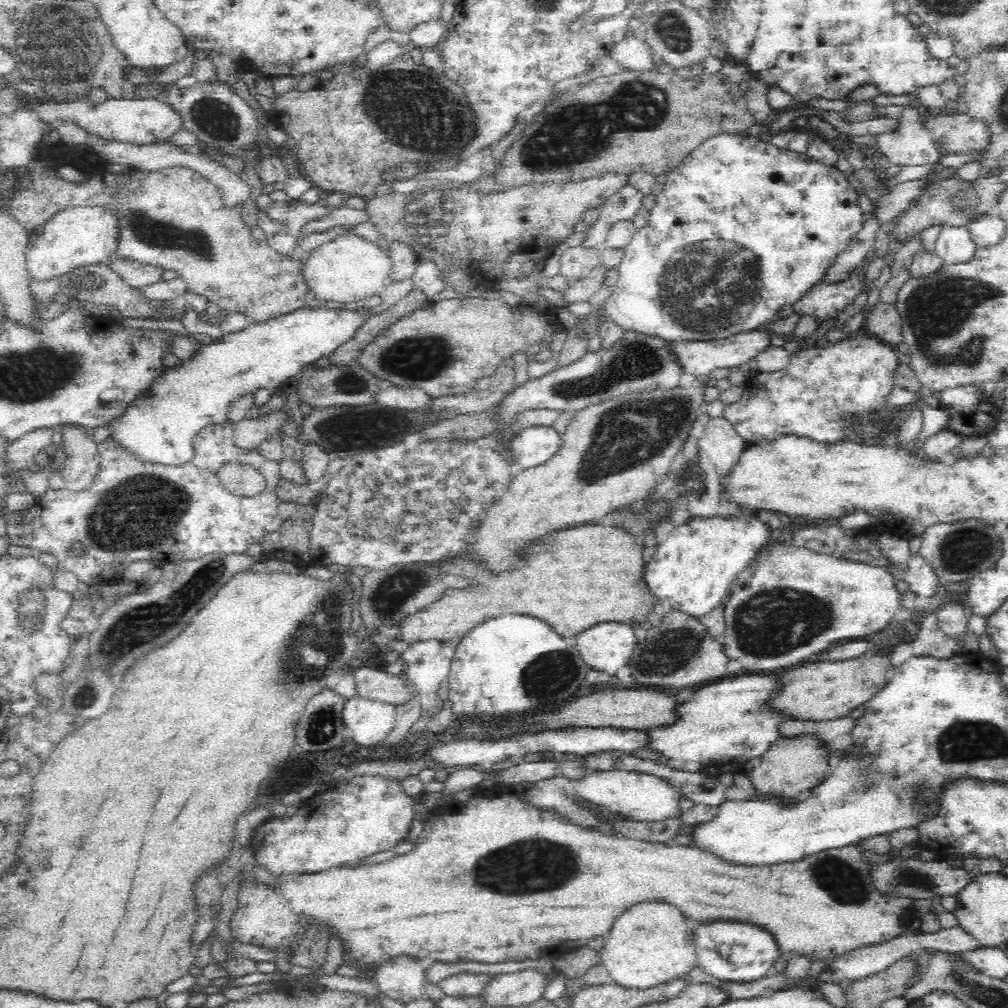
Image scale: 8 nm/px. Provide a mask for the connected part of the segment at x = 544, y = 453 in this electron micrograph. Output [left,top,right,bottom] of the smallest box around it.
[509,426,563,469]

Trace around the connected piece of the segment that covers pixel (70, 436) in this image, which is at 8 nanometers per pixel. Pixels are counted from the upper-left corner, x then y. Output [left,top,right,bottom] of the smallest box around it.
[61,426,99,492]

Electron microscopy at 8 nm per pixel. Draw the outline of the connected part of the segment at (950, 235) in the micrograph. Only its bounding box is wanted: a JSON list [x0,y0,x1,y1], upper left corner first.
[931,225,977,265]

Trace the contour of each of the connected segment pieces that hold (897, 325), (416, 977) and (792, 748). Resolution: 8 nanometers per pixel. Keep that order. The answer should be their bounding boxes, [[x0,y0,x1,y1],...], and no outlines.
[[864,300,902,345],[371,956,425,1004],[751,733,831,799]]

